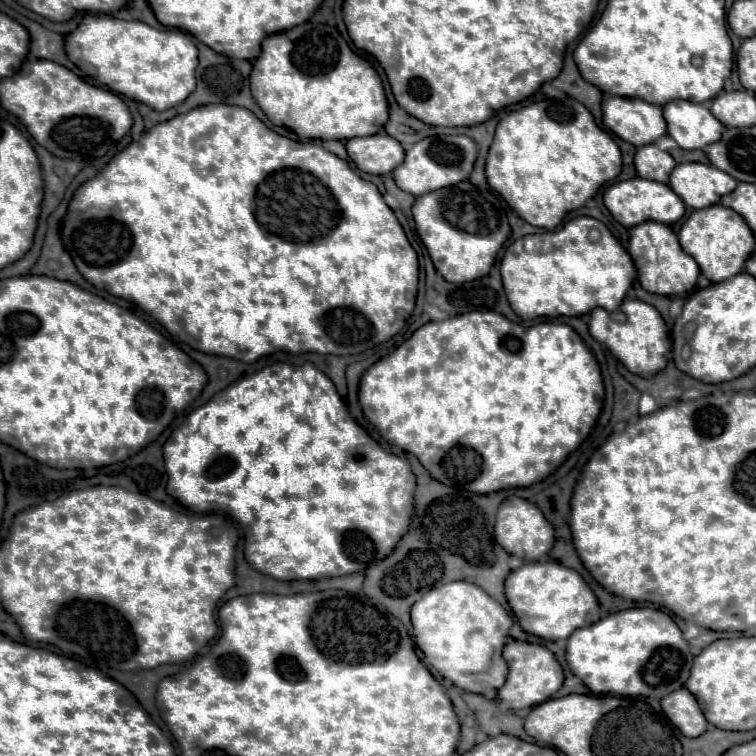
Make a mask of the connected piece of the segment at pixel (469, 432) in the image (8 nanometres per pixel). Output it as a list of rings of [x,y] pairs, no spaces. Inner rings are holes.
[[[485,310],[485,312],[467,312],[459,314],[453,318],[447,318],[443,322],[429,322],[421,326],[419,330],[413,332],[413,336],[403,342],[393,354],[387,358],[379,360],[373,364],[363,376],[359,384],[359,404],[365,418],[369,420],[371,426],[377,430],[380,436],[383,436],[387,442],[403,448],[405,452],[411,452],[419,458],[419,462],[431,472],[433,478],[437,478],[443,484],[451,486],[461,486],[469,492],[475,494],[489,494],[497,492],[501,488],[523,488],[531,486],[539,480],[545,480],[549,474],[553,474],[565,458],[579,448],[579,444],[589,436],[593,430],[601,404],[603,404],[603,378],[599,372],[599,364],[589,352],[589,348],[583,344],[579,334],[569,326],[569,328],[553,328],[553,322],[541,322],[531,328],[521,328],[521,352],[517,352],[517,324],[509,322],[505,316]]]

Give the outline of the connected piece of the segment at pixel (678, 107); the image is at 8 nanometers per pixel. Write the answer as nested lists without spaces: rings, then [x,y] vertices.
[[[673,100],[663,106],[667,134],[683,150],[699,150],[721,138],[725,126],[703,106],[689,100]]]

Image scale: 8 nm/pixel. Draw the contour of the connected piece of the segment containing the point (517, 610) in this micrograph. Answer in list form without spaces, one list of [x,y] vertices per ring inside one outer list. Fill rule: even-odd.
[[[557,560],[527,562],[521,568],[513,570],[505,580],[505,596],[521,628],[527,634],[545,640],[567,638],[573,630],[595,624],[601,618],[599,602],[591,588],[575,570],[559,564]]]

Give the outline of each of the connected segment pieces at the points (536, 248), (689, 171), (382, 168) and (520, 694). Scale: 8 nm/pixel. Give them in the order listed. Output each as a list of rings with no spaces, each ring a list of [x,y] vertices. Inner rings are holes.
[[[579,216],[553,232],[531,234],[515,240],[503,254],[501,278],[507,300],[517,316],[533,320],[539,316],[583,316],[593,308],[615,312],[637,278],[629,252],[617,242],[607,226],[591,216]],[[591,228],[601,232],[597,242],[589,240]]]
[[[689,162],[675,166],[669,178],[669,186],[681,196],[687,206],[699,210],[717,204],[721,196],[733,192],[737,180],[719,168],[713,168],[711,164]]]
[[[389,134],[351,138],[347,142],[347,154],[359,170],[379,176],[393,172],[405,158],[401,144]]]
[[[509,638],[503,656],[509,662],[509,676],[507,676],[505,686],[497,692],[497,700],[503,702],[511,710],[529,708],[529,706],[535,706],[535,704],[549,700],[561,688],[561,684],[565,680],[563,668],[557,662],[555,654],[549,648],[545,648],[543,644],[519,642],[519,640]]]

